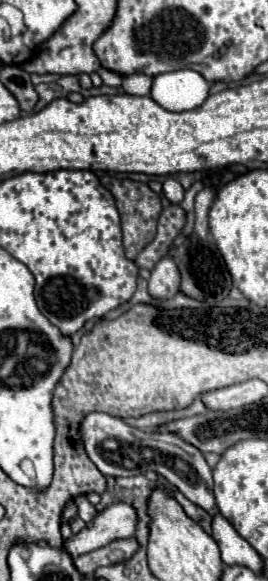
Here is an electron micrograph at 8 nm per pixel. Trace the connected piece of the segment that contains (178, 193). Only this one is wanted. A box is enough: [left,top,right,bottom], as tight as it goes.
[164,178,184,204]

